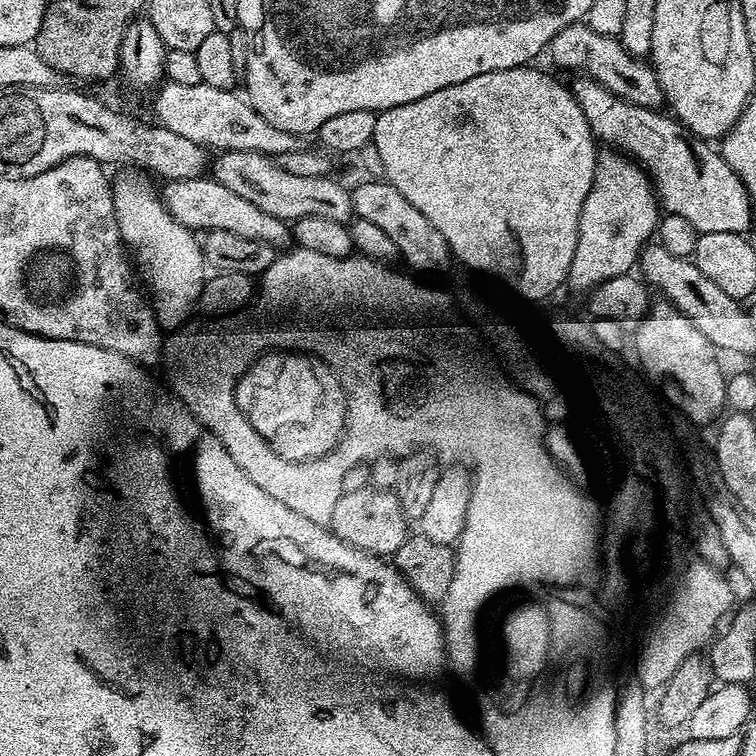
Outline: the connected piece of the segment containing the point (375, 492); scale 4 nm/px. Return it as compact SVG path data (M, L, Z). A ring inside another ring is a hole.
M371 486L354 493L341 494L338 506L334 506L330 531L342 542L376 556L395 557L398 546L406 542L410 535L410 522L406 514L402 514L402 506L398 502L395 491L387 492Z

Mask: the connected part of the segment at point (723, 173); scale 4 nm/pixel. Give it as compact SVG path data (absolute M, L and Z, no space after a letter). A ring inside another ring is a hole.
M583 74L575 77L570 87L578 106L582 106L582 114L586 114L586 122L590 126L593 136L597 141L604 140L609 149L623 152L635 160L652 178L659 203L665 213L673 212L680 218L687 218L696 227L699 233L734 234L735 232L747 233L752 224L754 206L746 192L742 178L725 162L719 151L709 141L693 136L689 128L684 127L675 116L664 110L636 106L622 98L615 96L606 86L597 80L591 80Z

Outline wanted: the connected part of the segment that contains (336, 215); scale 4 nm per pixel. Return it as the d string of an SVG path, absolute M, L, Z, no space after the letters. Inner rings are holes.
M224 150L220 156L211 161L211 179L222 182L234 194L246 198L246 202L254 202L266 214L274 214L274 218L291 222L306 214L322 214L324 218L347 221L353 215L352 193L336 181L335 175L309 178L308 175L290 174L282 166L274 163L273 157L264 156L261 152L250 150Z

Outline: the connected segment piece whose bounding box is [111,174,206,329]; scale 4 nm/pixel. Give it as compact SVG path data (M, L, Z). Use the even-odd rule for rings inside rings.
M138 175L142 176L120 176L111 181L120 239L134 261L135 271L137 268L144 279L143 287L152 291L150 303L156 319L165 329L175 329L180 326L175 324L182 323L184 315L197 307L206 279L204 249L201 241L192 237L193 229L182 226L166 210L161 193L151 184L153 181L147 175Z

